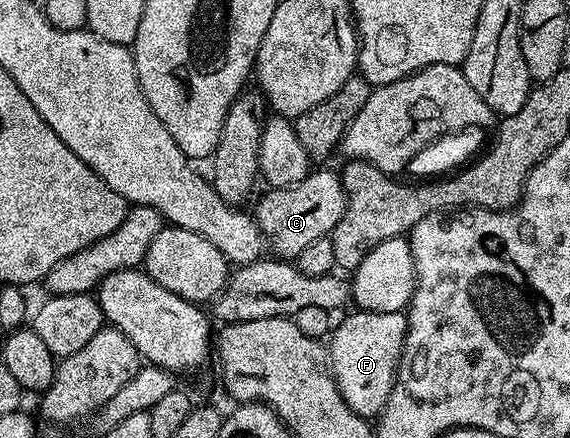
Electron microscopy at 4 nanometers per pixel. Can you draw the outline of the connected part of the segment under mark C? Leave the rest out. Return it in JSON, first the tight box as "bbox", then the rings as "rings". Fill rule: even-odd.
{"bbox":[255,169,345,259],"rings":[[[329,169],[310,172],[304,181],[291,187],[269,189],[266,197],[257,205],[255,220],[268,248],[274,249],[281,259],[295,259],[303,247],[315,239],[330,236],[345,210],[345,188],[340,172]]]}

